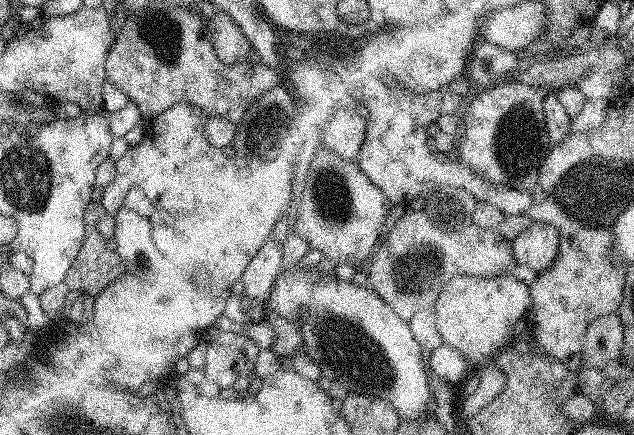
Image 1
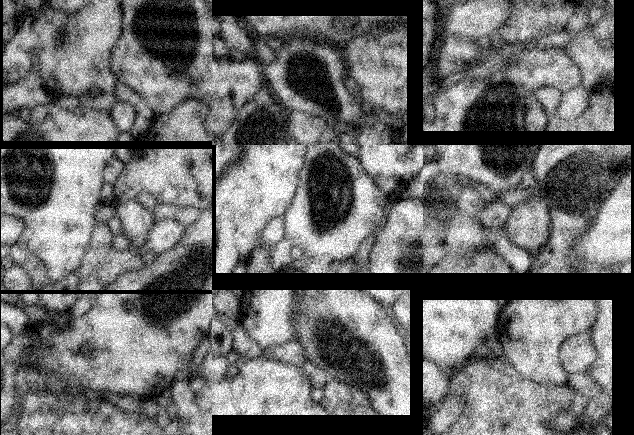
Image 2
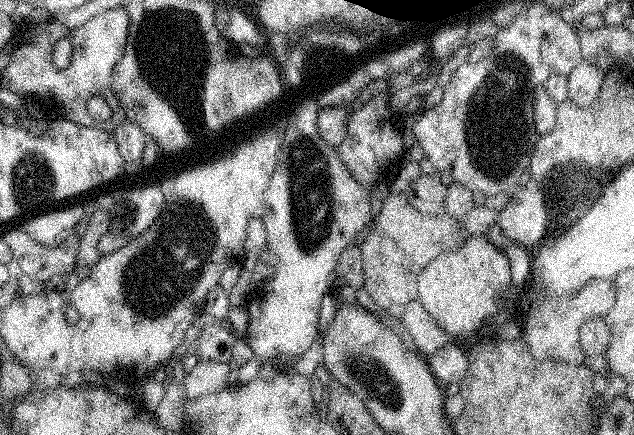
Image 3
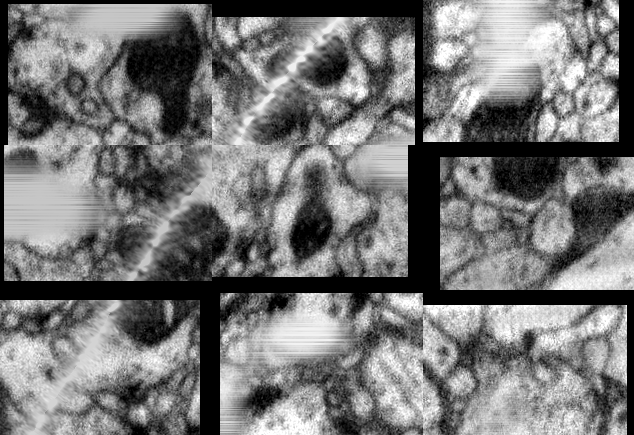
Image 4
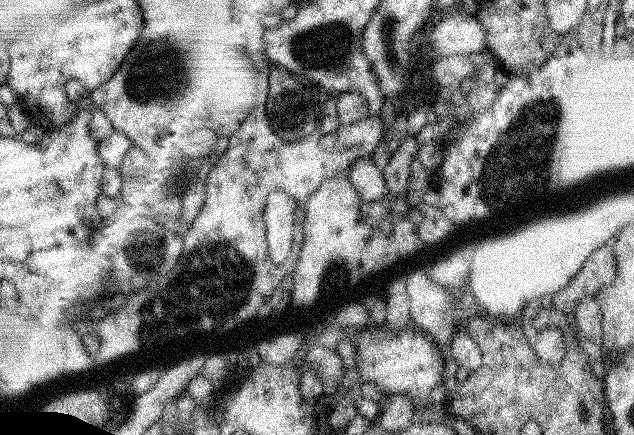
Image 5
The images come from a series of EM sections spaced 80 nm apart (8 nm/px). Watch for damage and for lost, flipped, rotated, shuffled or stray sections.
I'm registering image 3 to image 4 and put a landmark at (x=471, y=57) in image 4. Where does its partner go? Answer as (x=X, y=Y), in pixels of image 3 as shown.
(x=463, y=37)

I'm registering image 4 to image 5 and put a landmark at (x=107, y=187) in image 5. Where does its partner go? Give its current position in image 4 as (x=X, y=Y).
(x=102, y=165)

